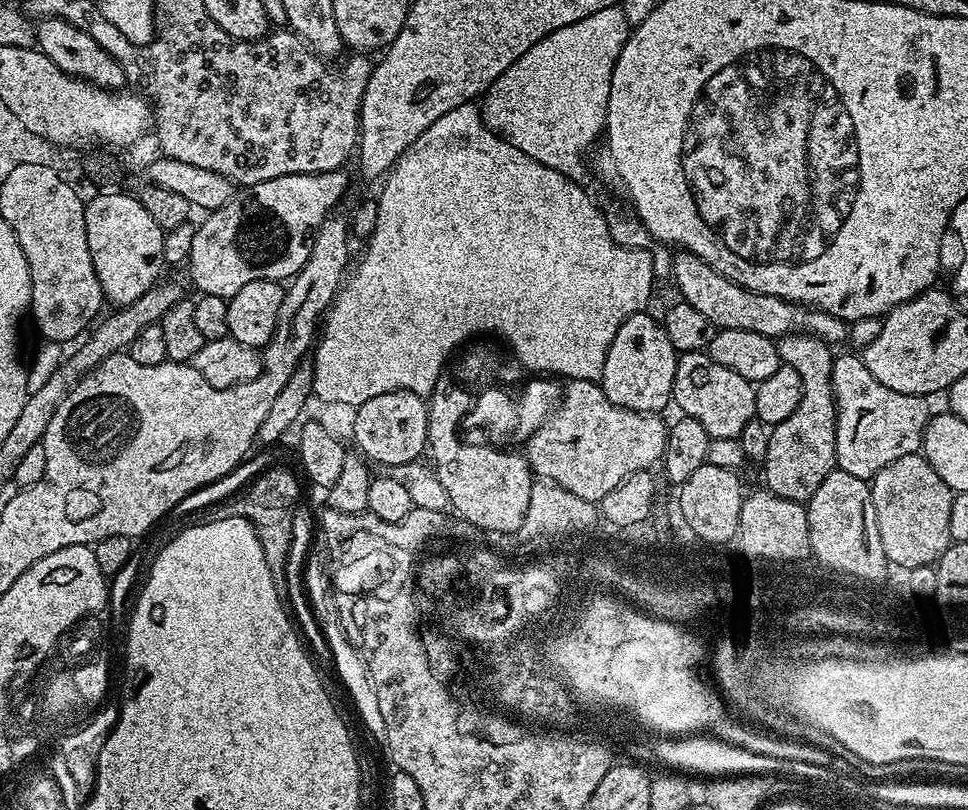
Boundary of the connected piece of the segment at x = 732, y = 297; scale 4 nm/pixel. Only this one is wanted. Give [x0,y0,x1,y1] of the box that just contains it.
[672,250,849,346]

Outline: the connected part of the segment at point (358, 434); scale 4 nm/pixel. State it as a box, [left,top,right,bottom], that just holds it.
[352,392,428,465]

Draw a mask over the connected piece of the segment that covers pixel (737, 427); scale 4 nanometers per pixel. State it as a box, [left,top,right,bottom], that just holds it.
[671,351,756,440]

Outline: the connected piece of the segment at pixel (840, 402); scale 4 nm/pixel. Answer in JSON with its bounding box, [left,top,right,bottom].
[832,355,930,481]

